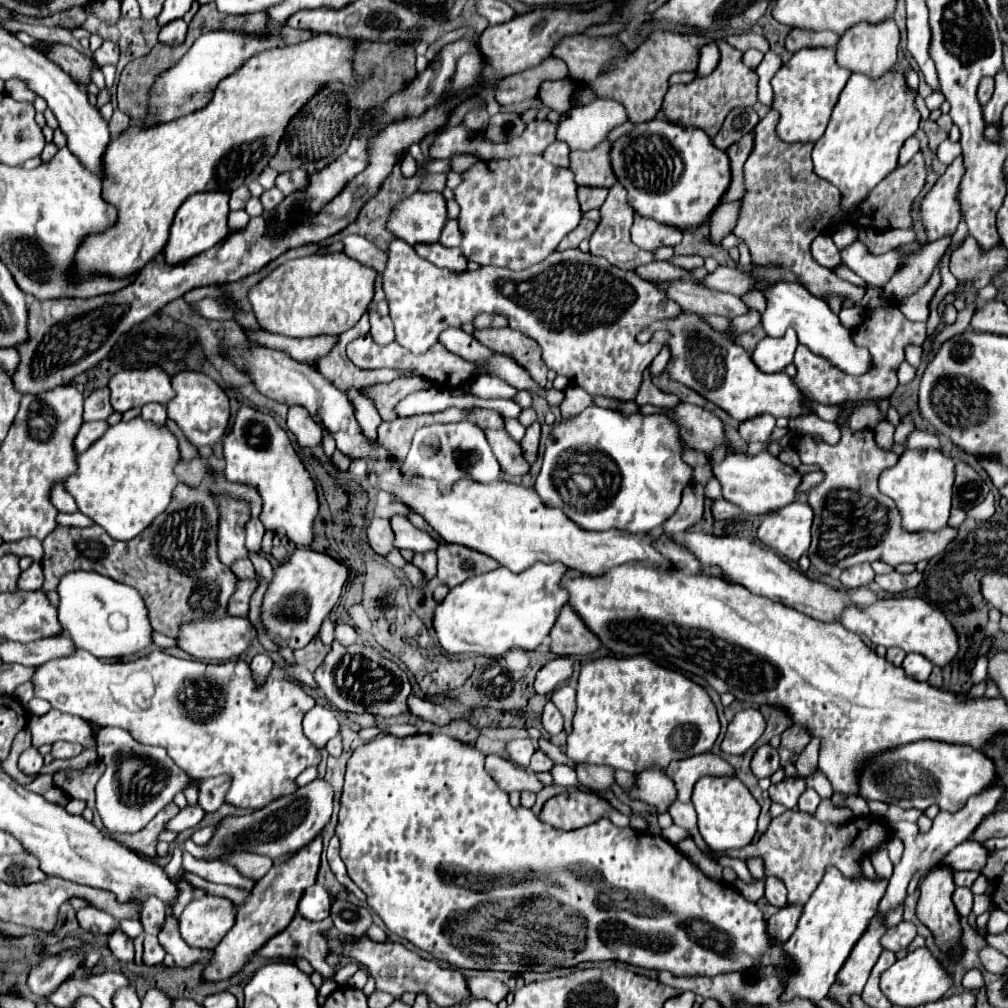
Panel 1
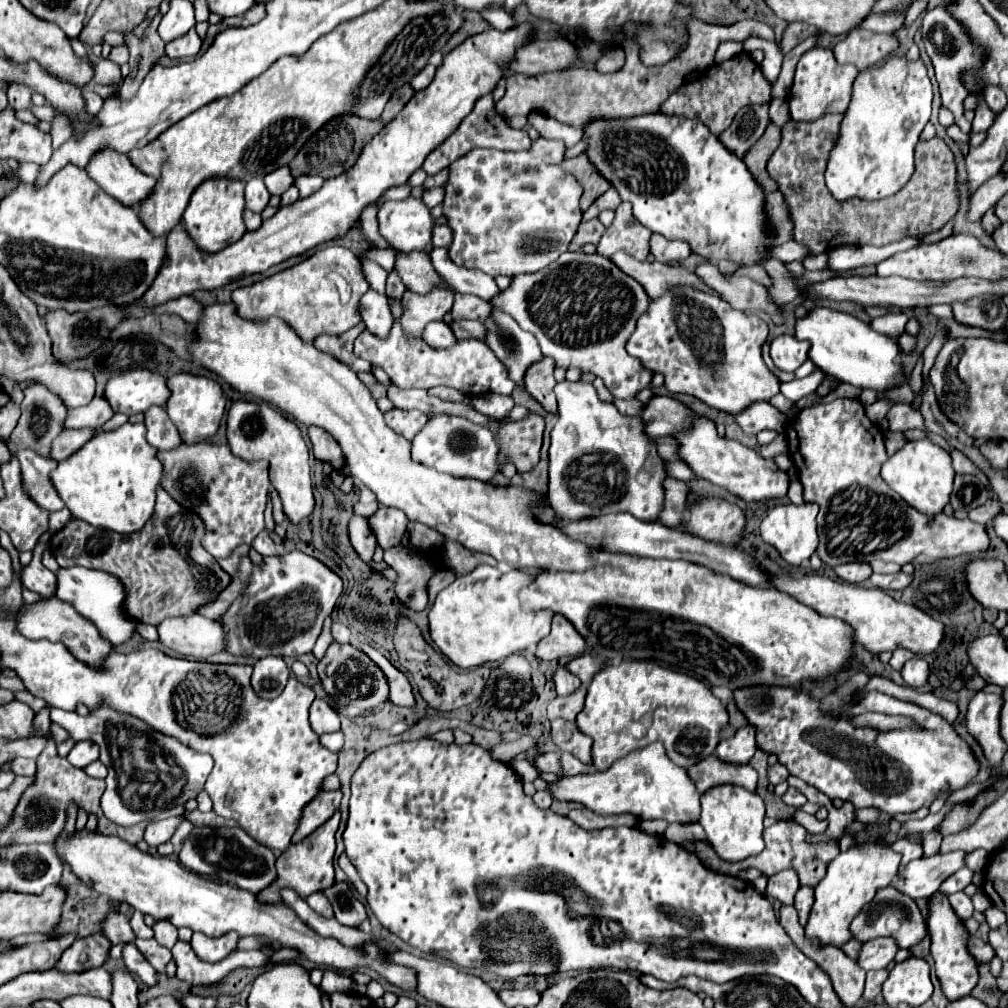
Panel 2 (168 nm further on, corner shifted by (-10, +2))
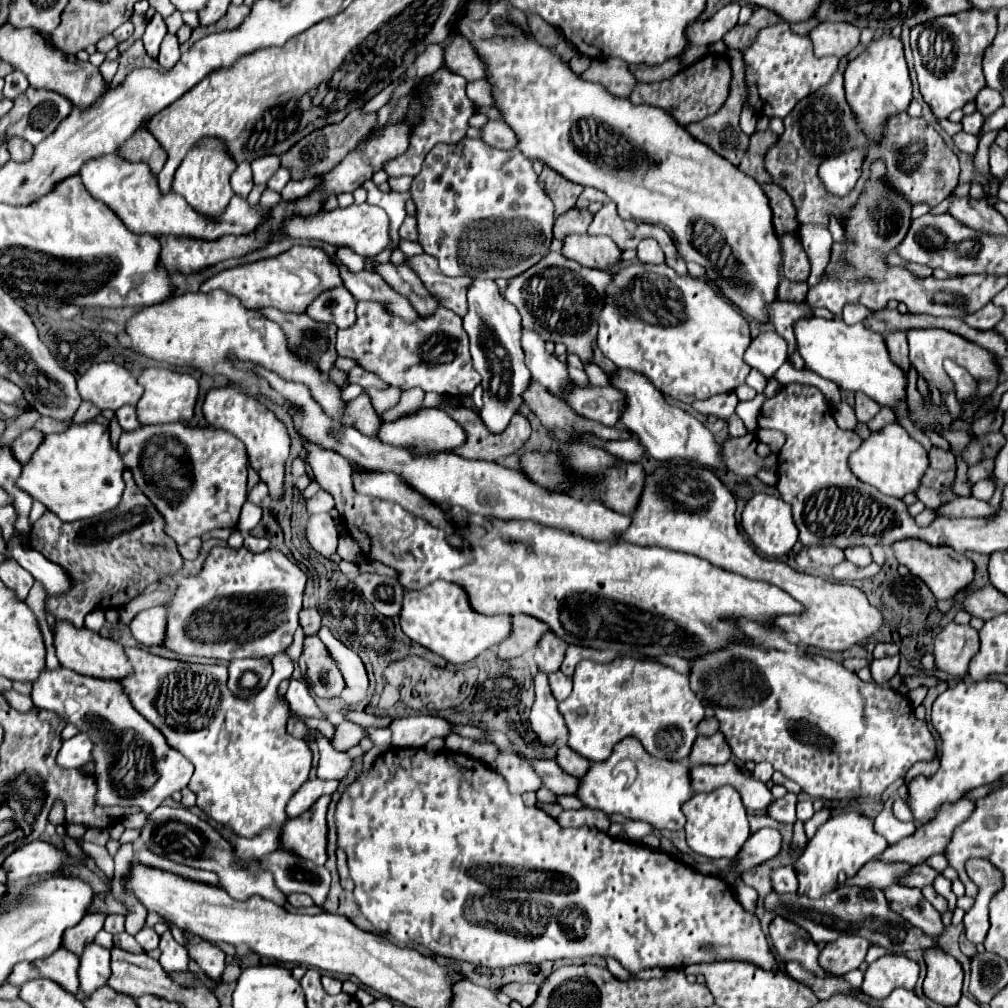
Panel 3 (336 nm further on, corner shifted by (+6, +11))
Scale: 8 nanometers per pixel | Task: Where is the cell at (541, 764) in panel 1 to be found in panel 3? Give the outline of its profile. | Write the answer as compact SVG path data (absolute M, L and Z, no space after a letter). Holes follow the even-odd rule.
M560 746L560 748L558 748L556 762L558 762L558 766L560 766L566 774L576 776L576 778L584 776L584 772L586 772L588 766L590 766L590 762L586 762L586 758L580 758L580 754L576 754L570 746Z

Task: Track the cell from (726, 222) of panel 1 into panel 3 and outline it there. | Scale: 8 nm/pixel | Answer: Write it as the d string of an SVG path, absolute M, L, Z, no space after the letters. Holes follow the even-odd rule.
M764 184L764 194L770 200L770 208L774 214L774 230L776 236L782 238L788 232L796 232L798 230L798 222L796 222L796 208L792 206L792 200L788 198L786 190L776 186L776 184Z

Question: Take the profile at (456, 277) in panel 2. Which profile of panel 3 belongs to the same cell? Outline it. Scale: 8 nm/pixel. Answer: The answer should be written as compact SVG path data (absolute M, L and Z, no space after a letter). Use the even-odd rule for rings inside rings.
M472 278L468 286L468 314L464 316L464 330L470 336L474 368L482 376L480 384L484 388L484 406L480 410L480 418L492 432L502 432L512 414L524 404L522 392L530 382L530 370L526 368L524 350L520 344L520 314L504 300L494 280Z

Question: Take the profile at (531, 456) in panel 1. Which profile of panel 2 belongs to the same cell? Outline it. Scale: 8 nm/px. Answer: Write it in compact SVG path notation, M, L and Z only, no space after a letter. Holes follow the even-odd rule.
M528 413L524 419L516 423L504 425L498 435L498 467L504 463L512 463L518 467L518 473L530 471L540 459L544 433L544 419L536 413Z

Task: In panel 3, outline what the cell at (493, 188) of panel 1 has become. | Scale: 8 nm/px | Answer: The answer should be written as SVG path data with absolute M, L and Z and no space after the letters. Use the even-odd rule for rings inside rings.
M464 138L456 144L438 144L424 160L422 172L412 182L412 200L418 208L418 242L424 252L440 262L448 276L470 278L514 278L534 266L552 242L552 228L556 222L554 204L538 182L532 162L520 150L492 148L480 138Z

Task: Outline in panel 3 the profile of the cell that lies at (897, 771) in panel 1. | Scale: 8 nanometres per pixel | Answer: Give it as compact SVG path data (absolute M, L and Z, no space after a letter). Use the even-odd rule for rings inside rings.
M742 620L740 628L754 644L734 644L716 654L708 654L692 662L690 686L702 698L702 704L714 712L732 752L742 762L770 762L774 770L794 780L812 798L856 798L880 796L892 782L920 760L936 758L936 738L930 734L926 720L918 720L910 708L908 696L862 682L842 664L798 650L778 628L766 628L756 622Z

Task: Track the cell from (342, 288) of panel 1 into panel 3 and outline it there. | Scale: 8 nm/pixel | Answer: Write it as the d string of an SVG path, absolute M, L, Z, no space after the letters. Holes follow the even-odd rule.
M292 246L288 252L284 252L280 256L224 270L224 272L212 276L210 280L206 280L200 286L200 290L210 292L216 288L224 288L224 290L230 290L230 294L244 300L244 306L248 306L248 308L278 308L282 312L304 314L306 308L322 292L332 290L336 286L342 286L340 270L322 248Z

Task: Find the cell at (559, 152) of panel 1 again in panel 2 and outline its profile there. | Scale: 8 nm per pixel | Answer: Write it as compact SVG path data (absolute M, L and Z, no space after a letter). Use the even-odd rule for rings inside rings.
M536 139L532 141L532 155L544 163L554 163L554 165L560 165L562 163L562 157L564 157L564 143L560 141L550 141L550 139Z

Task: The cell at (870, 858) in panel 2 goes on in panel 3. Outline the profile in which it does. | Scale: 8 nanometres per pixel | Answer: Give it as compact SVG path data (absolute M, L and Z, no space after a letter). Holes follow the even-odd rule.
M844 812L832 816L826 824L822 824L816 832L816 836L808 842L802 856L794 862L794 870L800 882L798 894L808 898L822 898L824 894L838 890L842 884L838 880L840 874L846 878L854 878L858 870L872 858L876 858L880 852L888 848L888 842L884 836L874 832L874 822L858 812Z

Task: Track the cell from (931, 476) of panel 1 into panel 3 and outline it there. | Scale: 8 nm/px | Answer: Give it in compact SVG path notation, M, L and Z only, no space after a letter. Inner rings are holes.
M888 424L882 430L872 432L872 436L866 438L862 446L850 454L850 470L862 482L868 482L876 486L880 492L888 496L896 496L896 498L914 494L928 466L930 466L928 452L922 448L920 442L910 438L908 432L900 424Z

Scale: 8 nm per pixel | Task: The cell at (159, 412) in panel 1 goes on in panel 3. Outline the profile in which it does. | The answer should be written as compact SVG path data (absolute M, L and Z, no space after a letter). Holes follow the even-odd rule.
M130 404L118 408L116 418L118 418L118 422L120 422L124 432L132 432L132 430L138 430L142 426L138 416L136 416L136 406L130 406Z

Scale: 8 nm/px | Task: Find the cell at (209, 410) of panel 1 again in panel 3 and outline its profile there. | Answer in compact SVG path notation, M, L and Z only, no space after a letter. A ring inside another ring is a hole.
M146 368L138 382L144 386L144 394L136 404L138 418L142 424L170 424L170 422L188 422L194 416L194 406L198 400L198 380L190 374L172 372L168 368Z

